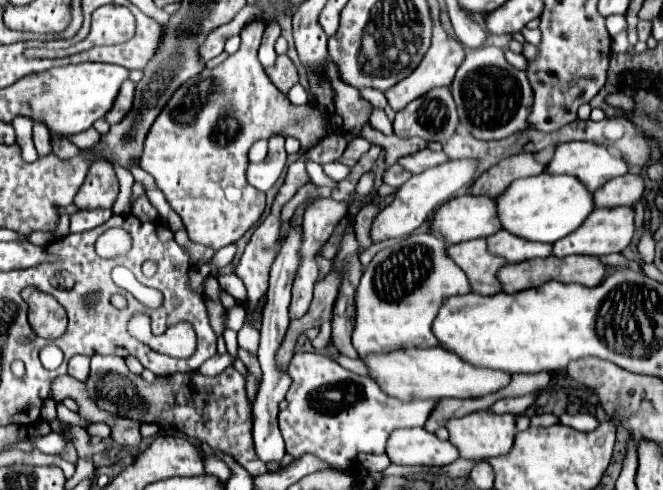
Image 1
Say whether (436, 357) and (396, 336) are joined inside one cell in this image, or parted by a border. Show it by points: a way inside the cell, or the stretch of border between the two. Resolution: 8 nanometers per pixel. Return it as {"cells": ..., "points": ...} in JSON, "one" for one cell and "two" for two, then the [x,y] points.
{"cells":"two","points":[[361,357],[370,355],[370,353],[394,352],[398,349],[432,348],[438,345]]}

